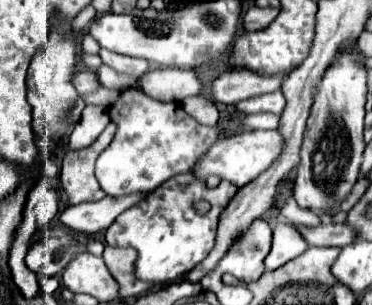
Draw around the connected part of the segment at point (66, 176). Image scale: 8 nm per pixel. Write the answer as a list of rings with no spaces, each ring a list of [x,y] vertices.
[[[109,124],[99,138],[81,150],[69,150],[61,164],[61,186],[67,192],[69,204],[81,204],[81,202],[95,202],[105,196],[105,192],[99,188],[93,166],[97,156],[109,146],[109,142],[115,136],[115,124]]]

